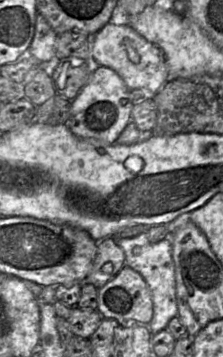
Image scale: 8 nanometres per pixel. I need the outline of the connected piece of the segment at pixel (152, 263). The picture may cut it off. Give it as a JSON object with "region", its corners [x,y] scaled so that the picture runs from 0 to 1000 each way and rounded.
{"region":[[[655,650],[592,667],[534,667],[520,675],[556,703],[561,742],[614,759],[677,815],[686,885],[664,916],[682,936],[700,936],[740,922],[771,891],[798,885],[767,664],[744,664],[704,681],[673,681]]]}

